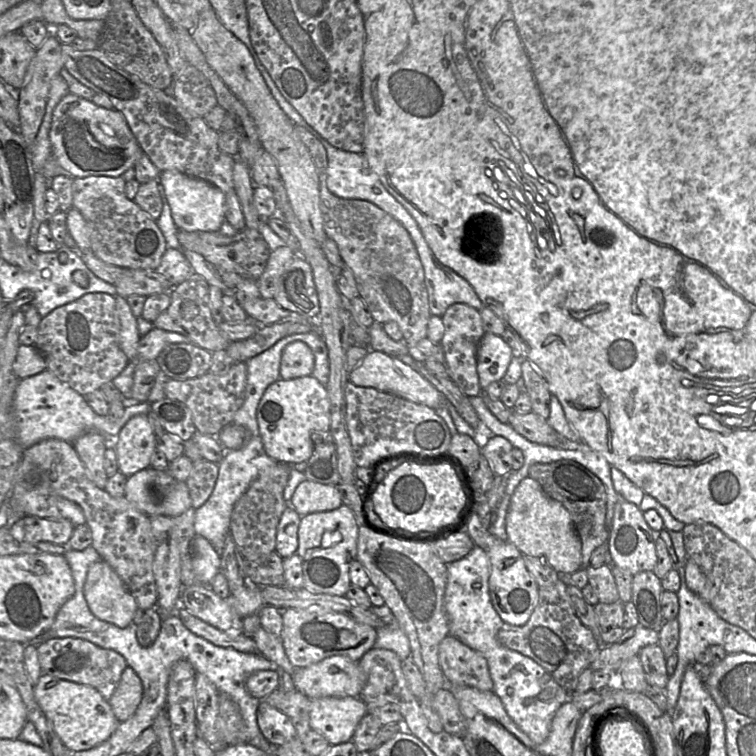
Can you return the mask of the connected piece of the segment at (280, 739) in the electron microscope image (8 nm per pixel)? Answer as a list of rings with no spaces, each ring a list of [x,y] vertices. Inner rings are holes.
[[[264,700],[258,706],[257,724],[261,734],[275,748],[295,736],[295,728],[290,718]]]

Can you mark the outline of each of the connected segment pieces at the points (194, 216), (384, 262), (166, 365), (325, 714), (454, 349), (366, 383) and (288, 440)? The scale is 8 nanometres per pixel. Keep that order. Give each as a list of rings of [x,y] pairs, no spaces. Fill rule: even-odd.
[[[177,170],[162,171],[159,181],[163,185],[176,227],[185,231],[219,231],[225,221],[225,193],[213,184],[188,176]]]
[[[294,124],[294,130],[315,163],[324,231],[336,243],[343,262],[351,269],[359,296],[375,322],[381,325],[396,322],[403,333],[404,342],[408,346],[415,346],[427,337],[431,313],[424,269],[408,231],[395,218],[369,201],[332,194],[326,185],[328,162],[324,146],[302,126]]]
[[[192,343],[166,344],[156,360],[169,379],[184,381],[208,373],[212,353]]]
[[[321,697],[310,699],[310,727],[332,745],[352,740],[368,706],[359,697]]]
[[[456,303],[446,310],[442,321],[445,331],[440,345],[444,351],[449,378],[467,397],[477,397],[482,393],[477,372],[477,353],[485,334],[480,311],[467,304]]]
[[[370,350],[363,362],[349,373],[349,381],[358,387],[375,388],[432,409],[445,406],[445,399],[447,399],[422,375],[399,358],[375,350]]]
[[[313,376],[279,379],[263,394],[256,411],[264,450],[277,463],[307,462],[314,449],[312,436],[330,431],[330,401],[325,385]]]

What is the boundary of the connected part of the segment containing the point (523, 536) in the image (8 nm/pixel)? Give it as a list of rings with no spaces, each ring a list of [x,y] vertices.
[[[527,476],[515,488],[506,514],[508,541],[528,556],[546,561],[559,574],[573,574],[581,569],[582,544],[568,510],[548,496],[541,485]]]

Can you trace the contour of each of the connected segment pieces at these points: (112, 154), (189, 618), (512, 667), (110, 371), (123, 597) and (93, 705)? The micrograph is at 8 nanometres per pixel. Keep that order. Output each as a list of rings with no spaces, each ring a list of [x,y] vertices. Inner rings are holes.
[[[72,93],[55,107],[49,138],[53,156],[72,178],[119,177],[144,154],[121,112],[100,107]]]
[[[185,608],[178,610],[178,616],[187,629],[217,646],[232,648],[244,653],[259,654],[258,647],[251,636],[239,632],[221,631],[195,617]]]
[[[474,546],[465,557],[446,565],[444,604],[449,619],[449,635],[486,659],[493,692],[501,700],[508,716],[531,741],[543,743],[550,733],[556,711],[570,700],[570,693],[531,658],[506,648],[498,641],[497,635],[504,622],[494,609],[489,594],[490,561],[487,553]],[[548,688],[555,691],[555,696],[549,701],[541,701],[540,693]]]
[[[88,293],[43,317],[34,345],[42,353],[47,369],[85,396],[113,381],[127,366],[129,359],[119,346],[119,333],[115,297],[106,293]]]
[[[102,559],[89,567],[84,596],[93,615],[119,628],[129,626],[138,609],[136,600],[122,579]]]
[[[42,673],[34,687],[34,694],[53,730],[71,752],[89,750],[106,741],[120,723],[109,701],[92,686]]]

